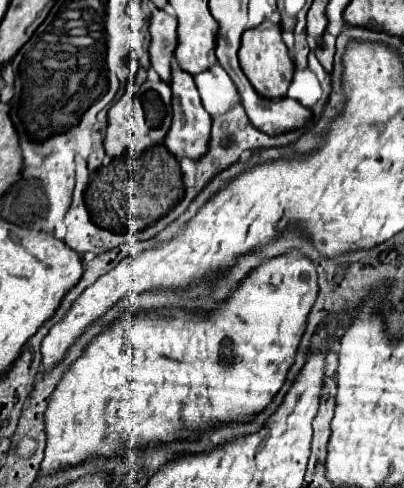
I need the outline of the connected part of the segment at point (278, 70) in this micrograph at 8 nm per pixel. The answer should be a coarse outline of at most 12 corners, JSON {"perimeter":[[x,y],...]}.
{"perimeter":[[246,30],[240,68],[252,88],[280,100],[292,80],[282,30]]}

